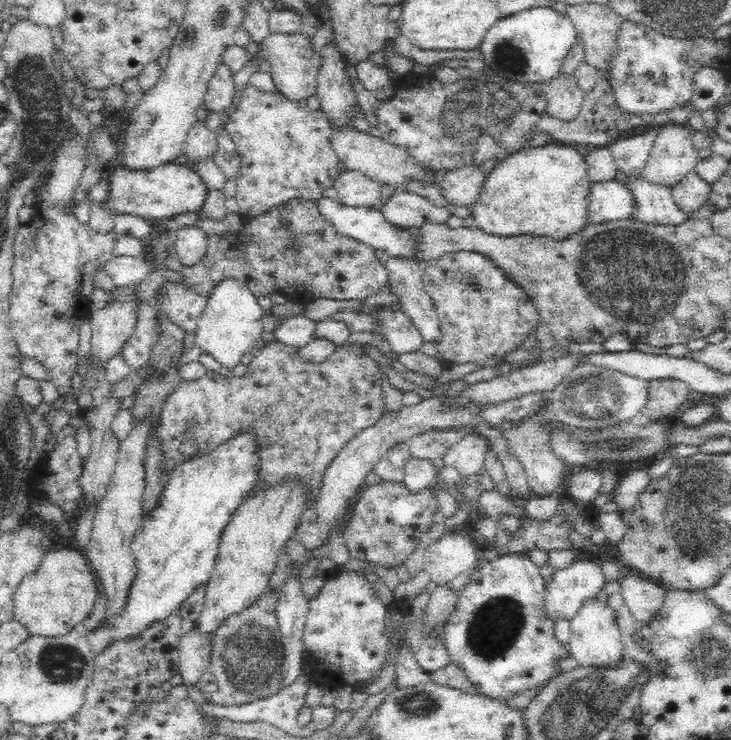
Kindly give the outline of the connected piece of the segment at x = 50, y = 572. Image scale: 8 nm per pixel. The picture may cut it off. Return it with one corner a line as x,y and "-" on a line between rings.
62,549
42,557
40,567
22,579
10,604
13,605
13,618
26,627
30,636
55,637
80,627
98,595
94,572
84,556
78,550

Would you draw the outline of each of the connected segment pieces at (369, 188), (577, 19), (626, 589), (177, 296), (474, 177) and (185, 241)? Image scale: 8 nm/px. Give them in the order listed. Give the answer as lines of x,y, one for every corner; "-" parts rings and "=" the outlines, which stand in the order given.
346,170
334,181
338,201
348,206
367,206
377,208
381,204
381,186
362,171
=
585,3
568,5
566,16
572,21
576,38
584,49
585,61
597,71
608,72
608,56
614,38
625,21
607,5
=
631,572
620,579
623,599
631,615
641,624
652,620
663,606
666,592
659,583
651,583
=
170,282
163,290
165,292
159,296
159,306
168,320
186,333
194,333
208,296
198,294
181,282
=
478,164
460,166
449,170
439,184
443,198
455,206
469,207
479,197
484,179
487,177
=
194,226
179,228
175,236
175,254
183,266
192,266
206,256
208,235

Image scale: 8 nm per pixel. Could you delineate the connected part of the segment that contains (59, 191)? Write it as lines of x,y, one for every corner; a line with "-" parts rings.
71,134
69,140
58,149
50,170
49,177
42,189
38,190
35,201
36,212
33,219
26,225
32,232
30,238
16,238
13,244
12,256
12,288
8,294
9,319
11,331
19,352
23,357
30,357
38,361
49,374
49,379
56,388
58,395
71,394
71,379
77,373
78,342
80,325
90,314
90,294
94,290
94,272
110,260
121,256
140,257
147,253
145,240
132,238
128,234
118,234
112,230
106,235
94,232
86,224
80,224
72,209
72,198
79,186
80,178
86,166
84,143
78,135

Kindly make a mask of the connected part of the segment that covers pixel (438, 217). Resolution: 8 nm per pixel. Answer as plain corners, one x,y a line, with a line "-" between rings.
405,190
382,203
380,210
389,224
407,230
424,224
447,223
451,216
446,207
434,206
425,197

